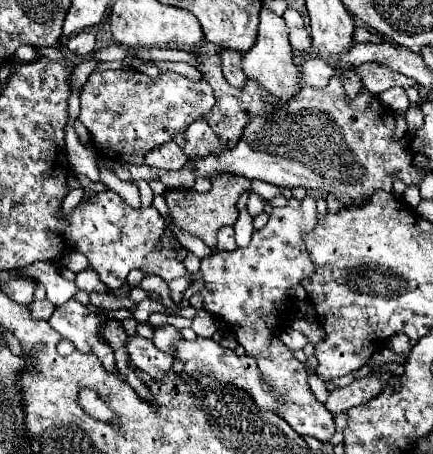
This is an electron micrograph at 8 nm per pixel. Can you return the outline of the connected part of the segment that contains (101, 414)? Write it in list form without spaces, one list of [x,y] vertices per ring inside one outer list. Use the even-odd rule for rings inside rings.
[[[81,388],[79,396],[77,396],[77,402],[91,418],[101,420],[101,422],[109,422],[113,426],[119,426],[119,418],[113,412],[113,408],[109,406],[109,402],[105,402],[93,388],[87,388],[87,390]]]

